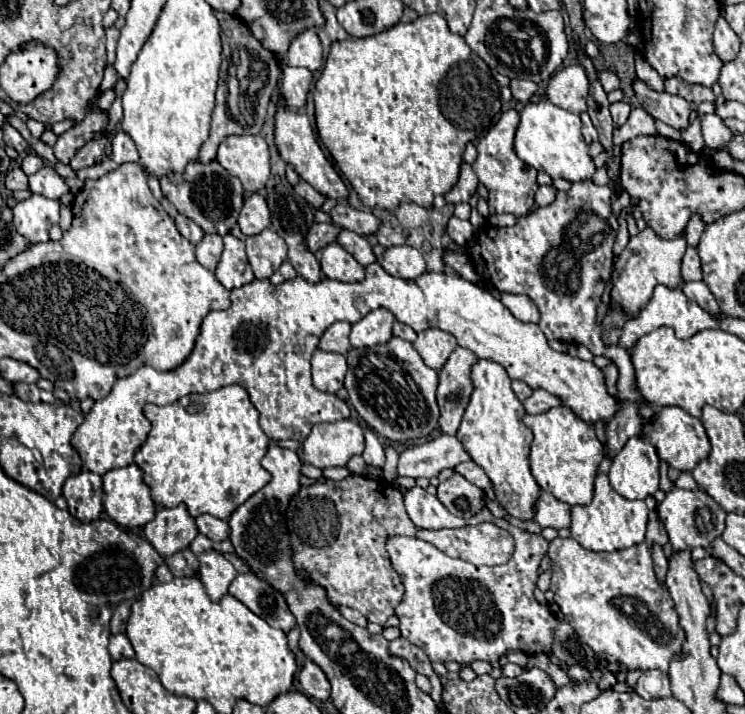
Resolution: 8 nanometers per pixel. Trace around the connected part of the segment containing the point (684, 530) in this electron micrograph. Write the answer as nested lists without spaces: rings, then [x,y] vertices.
[[[678,489],[666,493],[664,501],[658,503],[658,515],[668,531],[670,543],[676,551],[690,551],[694,547],[706,547],[714,537],[722,535],[724,529],[724,517],[726,513],[720,509],[720,505],[702,489],[690,491],[690,489]]]

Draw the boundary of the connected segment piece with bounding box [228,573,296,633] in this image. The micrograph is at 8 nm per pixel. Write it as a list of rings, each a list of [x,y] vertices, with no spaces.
[[[252,573],[236,575],[228,593],[242,601],[252,613],[262,617],[268,625],[282,629],[284,633],[288,633],[296,625],[296,619],[288,609],[284,595],[266,581],[254,577]]]

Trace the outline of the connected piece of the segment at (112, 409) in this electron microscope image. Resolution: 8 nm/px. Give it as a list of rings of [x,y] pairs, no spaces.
[[[372,263],[366,267],[364,281],[358,283],[340,283],[328,277],[310,283],[300,275],[282,285],[254,279],[240,289],[232,289],[230,301],[232,305],[226,311],[210,311],[204,317],[196,345],[180,367],[156,371],[150,365],[142,365],[136,373],[116,379],[110,395],[94,403],[72,439],[86,469],[104,475],[110,469],[132,463],[134,451],[150,431],[150,423],[142,413],[146,403],[170,405],[184,395],[210,393],[232,383],[248,391],[260,413],[260,427],[272,443],[284,439],[302,443],[312,425],[348,419],[346,401],[312,385],[310,357],[330,325],[336,321],[358,323],[374,309],[388,309],[396,321],[410,325],[416,333],[428,327],[452,333],[460,347],[504,365],[512,379],[522,379],[532,389],[546,389],[560,397],[566,407],[574,409],[590,425],[598,419],[610,421],[618,409],[618,401],[606,393],[598,367],[550,349],[538,325],[520,323],[500,299],[458,275],[426,271],[416,281],[404,281],[388,275],[380,263]]]

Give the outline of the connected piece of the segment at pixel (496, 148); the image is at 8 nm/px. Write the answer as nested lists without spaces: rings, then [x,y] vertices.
[[[514,109],[506,111],[500,121],[488,131],[486,137],[480,139],[476,145],[478,159],[474,161],[472,169],[478,175],[480,183],[488,189],[488,205],[490,213],[512,213],[516,217],[524,217],[528,209],[534,205],[534,195],[538,189],[536,183],[536,169],[526,165],[522,159],[518,159],[514,151],[514,133],[518,127],[518,113]]]

